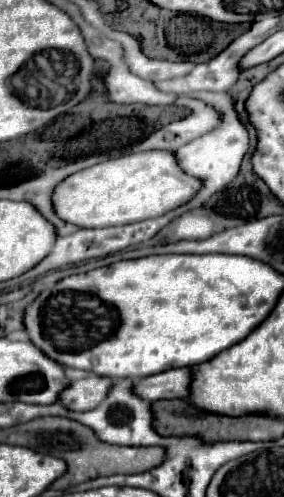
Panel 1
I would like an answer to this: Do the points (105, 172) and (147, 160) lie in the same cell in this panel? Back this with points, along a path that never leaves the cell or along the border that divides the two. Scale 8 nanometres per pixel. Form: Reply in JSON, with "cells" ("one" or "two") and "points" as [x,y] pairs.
{"cells":"one","points":[[126,167]]}

